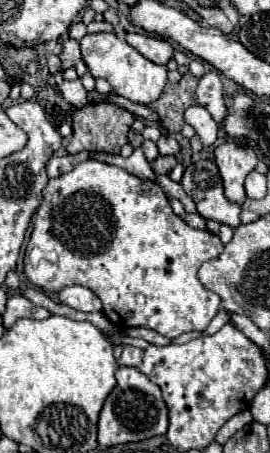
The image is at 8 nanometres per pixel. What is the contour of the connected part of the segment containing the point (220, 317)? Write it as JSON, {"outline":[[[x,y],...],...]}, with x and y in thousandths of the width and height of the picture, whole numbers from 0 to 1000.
{"outline":[[[815,684],[793,702],[785,702],[785,711],[770,715],[770,724],[748,733],[748,742],[770,742],[770,737],[793,737],[793,733],[807,733],[837,711],[844,711],[852,702],[844,702],[844,689],[837,684]]]}

